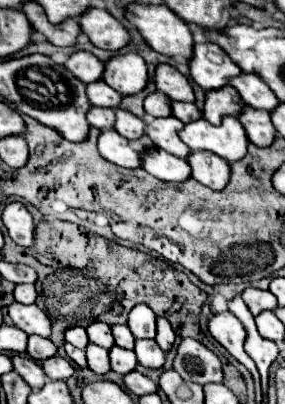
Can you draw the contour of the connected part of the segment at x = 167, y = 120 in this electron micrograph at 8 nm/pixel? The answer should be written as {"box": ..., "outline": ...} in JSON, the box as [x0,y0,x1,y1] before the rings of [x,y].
{"box":[146,115,190,159],"outline":[[[174,115],[158,117],[158,119],[154,119],[152,123],[146,125],[146,135],[154,141],[156,147],[160,147],[160,149],[164,149],[164,151],[168,151],[168,153],[172,153],[176,157],[186,159],[190,149],[178,137],[178,131],[182,127],[184,127],[184,123],[178,121]]]}

